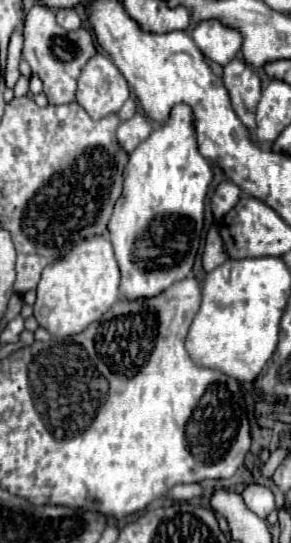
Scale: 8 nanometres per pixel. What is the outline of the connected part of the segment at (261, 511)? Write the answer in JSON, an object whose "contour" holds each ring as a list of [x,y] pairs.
{"contour":[[[247,484],[243,490],[243,500],[249,510],[253,510],[259,518],[267,518],[275,510],[273,492],[261,484]]]}

